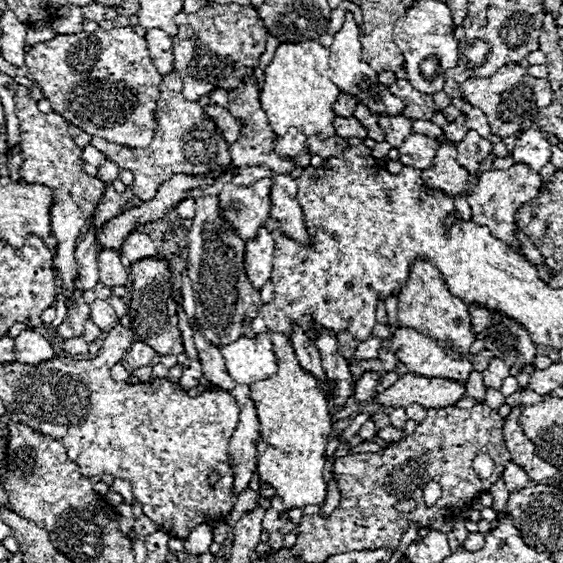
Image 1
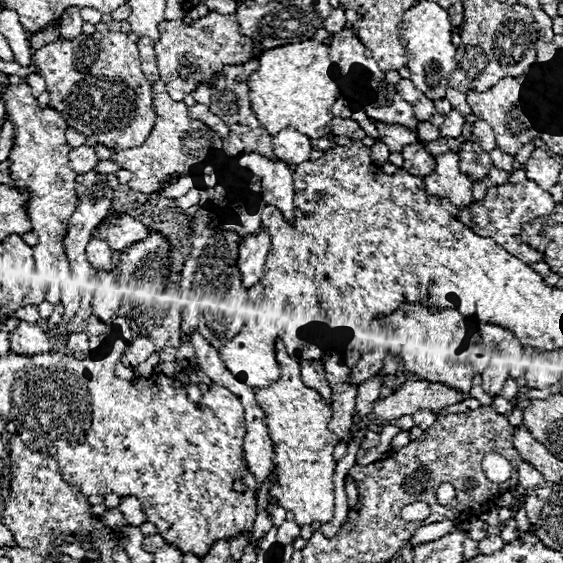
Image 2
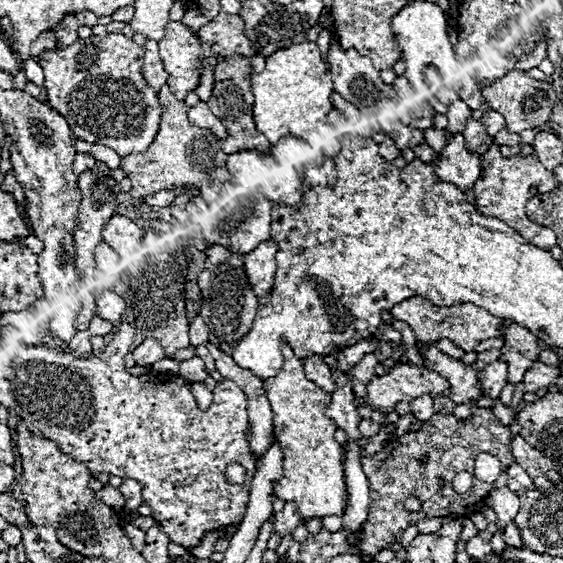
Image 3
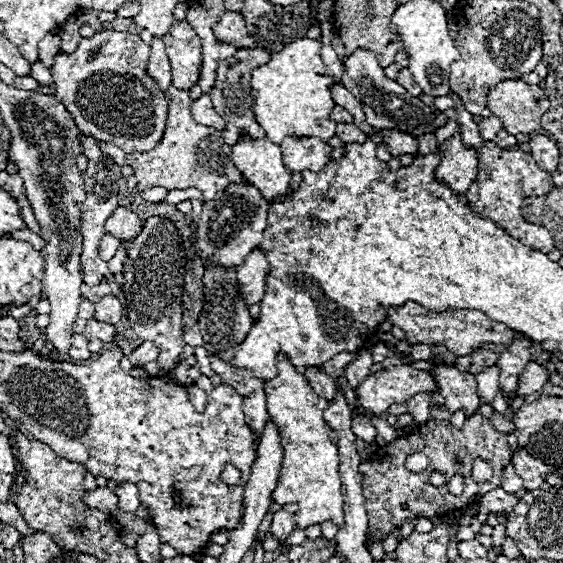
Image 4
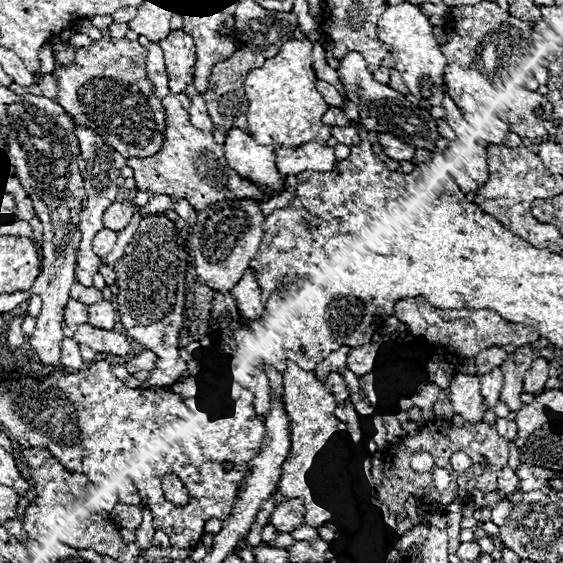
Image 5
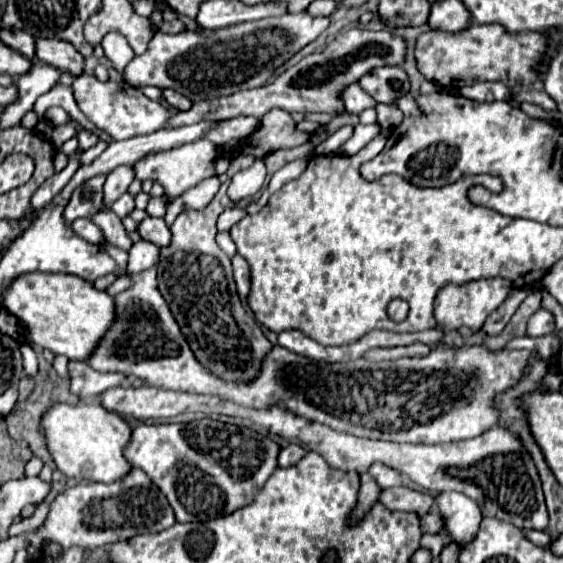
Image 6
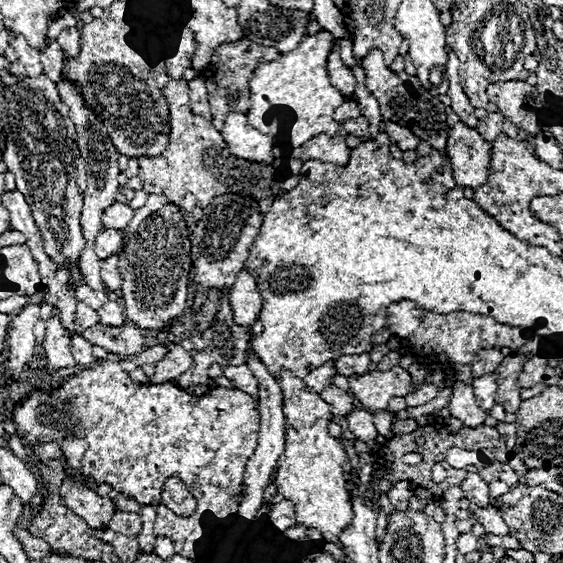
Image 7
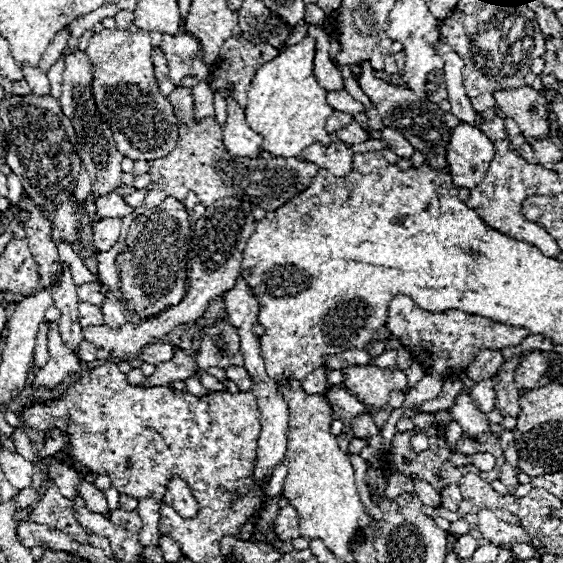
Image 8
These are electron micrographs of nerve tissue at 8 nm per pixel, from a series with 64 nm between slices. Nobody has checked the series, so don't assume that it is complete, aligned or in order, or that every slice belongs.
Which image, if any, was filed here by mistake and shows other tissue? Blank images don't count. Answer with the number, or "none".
6

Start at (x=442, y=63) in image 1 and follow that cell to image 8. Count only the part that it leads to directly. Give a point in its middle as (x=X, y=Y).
(x=410, y=22)

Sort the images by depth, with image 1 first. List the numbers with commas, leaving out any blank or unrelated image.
1, 2, 3, 4, 5, 7, 8

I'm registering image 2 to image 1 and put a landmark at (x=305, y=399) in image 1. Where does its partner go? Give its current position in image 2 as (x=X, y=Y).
(x=309, y=411)

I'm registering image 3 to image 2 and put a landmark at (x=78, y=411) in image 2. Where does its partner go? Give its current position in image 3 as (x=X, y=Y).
(x=81, y=401)

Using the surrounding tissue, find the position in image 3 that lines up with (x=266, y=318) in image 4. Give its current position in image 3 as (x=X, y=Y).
(x=271, y=315)

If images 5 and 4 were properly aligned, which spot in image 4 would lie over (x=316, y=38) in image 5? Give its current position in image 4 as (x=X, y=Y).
(x=326, y=36)

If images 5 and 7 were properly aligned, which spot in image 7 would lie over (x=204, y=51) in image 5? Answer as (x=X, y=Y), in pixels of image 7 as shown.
(x=204, y=40)

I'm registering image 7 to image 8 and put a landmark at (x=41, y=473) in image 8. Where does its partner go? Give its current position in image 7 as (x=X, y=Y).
(x=44, y=484)

